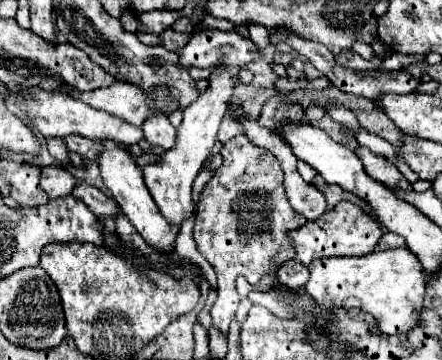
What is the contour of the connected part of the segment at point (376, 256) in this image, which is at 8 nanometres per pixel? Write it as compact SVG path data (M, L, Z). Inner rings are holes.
M406 247L372 251L362 257L324 257L310 263L308 271L310 279L306 281L304 289L316 299L316 303L330 311L344 307L372 313L380 321L382 333L406 333L416 325L420 317L426 275L414 253Z

